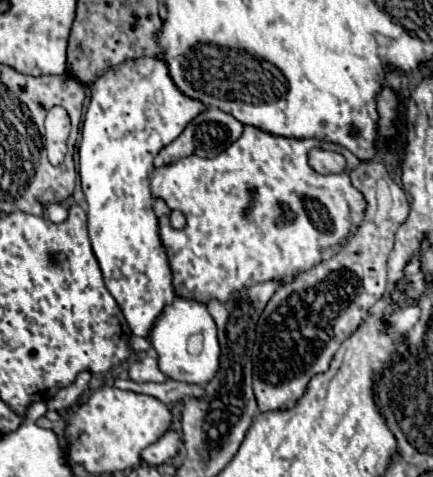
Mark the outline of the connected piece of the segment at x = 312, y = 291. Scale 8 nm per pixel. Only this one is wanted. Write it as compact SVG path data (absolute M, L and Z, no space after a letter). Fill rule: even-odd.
M367 160L361 162L359 168L351 170L351 182L355 188L359 188L367 200L367 210L365 210L365 220L361 228L357 230L355 236L347 240L347 244L339 250L329 260L323 260L319 266L299 274L295 280L283 284L277 288L277 292L271 296L267 302L265 310L259 316L257 322L257 336L255 336L255 346L253 346L253 390L255 398L259 404L259 410L281 410L291 406L299 394L303 394L307 382L327 370L335 350L339 348L339 342L343 338L349 338L353 330L357 330L359 322L367 316L367 310L383 296L385 286L387 286L387 256L393 250L393 238L397 228L407 220L409 214L409 202L405 192L389 178L387 170L383 164ZM377 180L385 180L391 190L391 206L387 212L379 210L379 200L377 200Z

